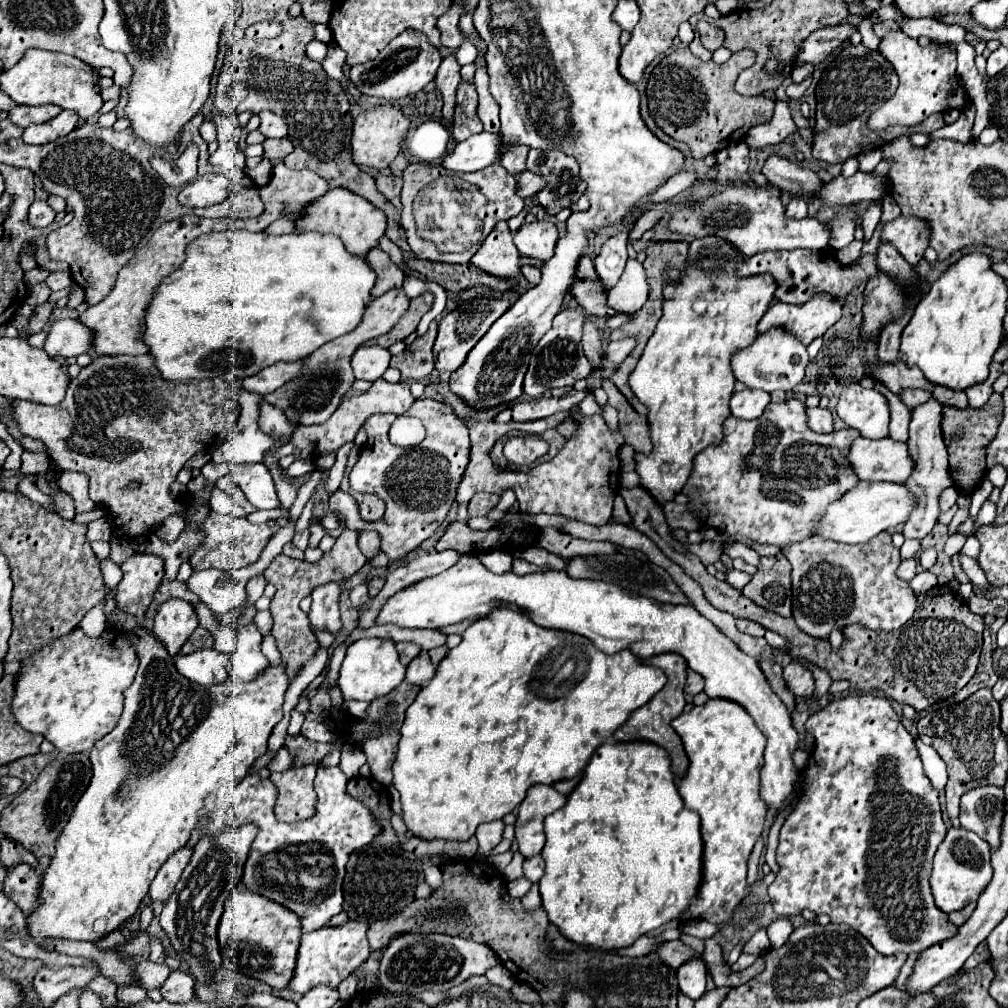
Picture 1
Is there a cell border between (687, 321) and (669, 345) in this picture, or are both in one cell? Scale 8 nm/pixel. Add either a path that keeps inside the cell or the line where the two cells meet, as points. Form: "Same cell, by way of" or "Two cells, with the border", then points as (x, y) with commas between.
Same cell, by way of (678, 333)

